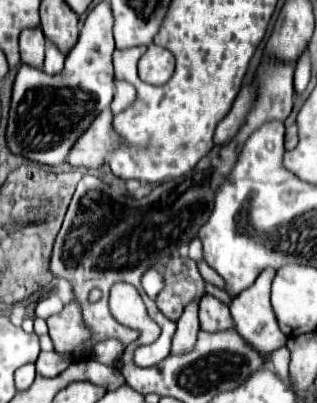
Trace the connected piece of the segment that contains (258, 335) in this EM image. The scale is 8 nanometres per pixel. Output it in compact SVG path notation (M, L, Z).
M272 268L264 270L264 272L256 278L256 282L254 282L250 288L242 290L242 292L232 300L232 304L230 304L230 314L232 314L232 318L234 318L236 332L238 332L250 346L254 346L254 348L256 348L260 354L264 354L264 356L270 356L272 350L284 346L286 340L288 340L288 338L280 332L280 328L278 328L276 316L274 316L274 310L272 310L272 304L270 304L270 284L272 284L274 274L276 274L276 272L274 272Z

